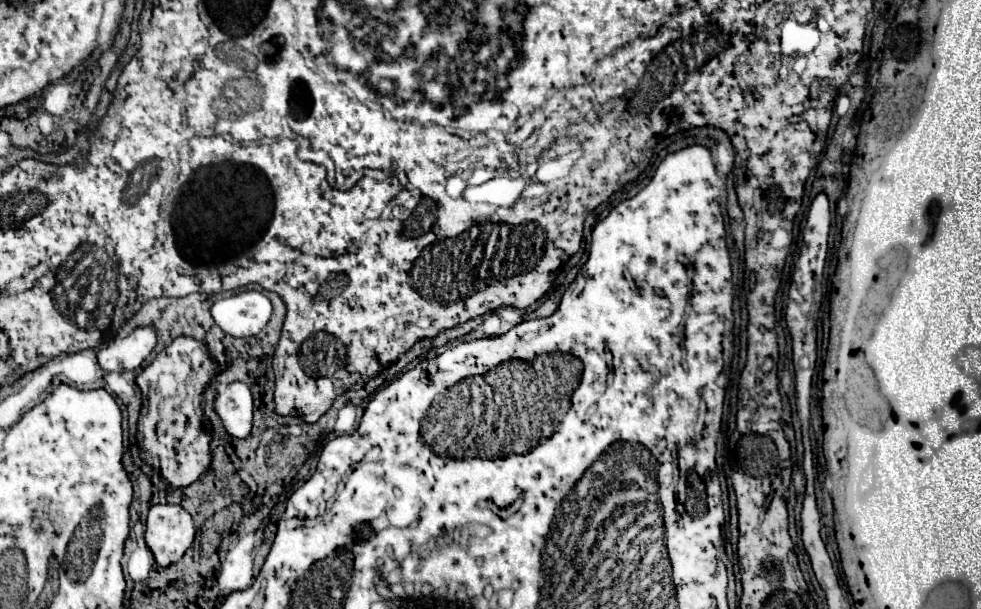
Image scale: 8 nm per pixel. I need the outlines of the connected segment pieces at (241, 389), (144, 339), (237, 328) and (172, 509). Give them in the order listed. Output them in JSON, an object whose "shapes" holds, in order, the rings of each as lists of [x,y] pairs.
{"shapes":[[[[230,382],[214,398],[214,410],[226,432],[234,438],[246,438],[252,428],[252,394],[244,382]]],[[[138,326],[126,338],[114,338],[98,348],[98,364],[106,372],[138,370],[154,350],[158,338],[154,326]]],[[[248,290],[218,298],[210,306],[218,328],[232,338],[256,336],[272,316],[272,304],[264,292]]],[[[152,506],[146,524],[146,542],[160,566],[182,558],[194,540],[192,516],[182,506]]]]}

